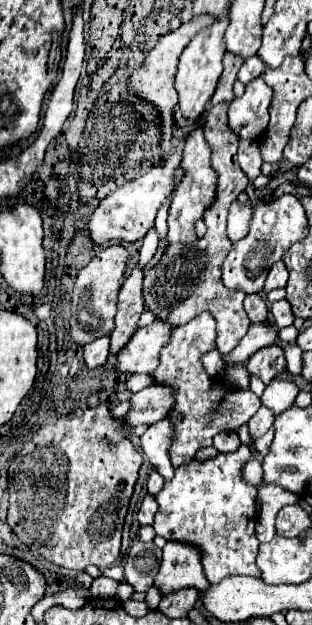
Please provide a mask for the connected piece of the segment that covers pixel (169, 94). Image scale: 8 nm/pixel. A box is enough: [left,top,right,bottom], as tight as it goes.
[126,16,214,156]

